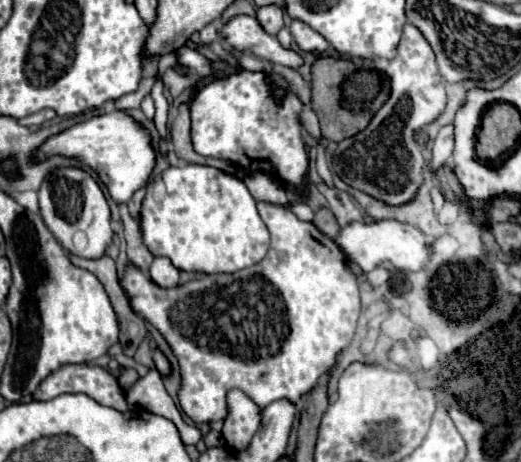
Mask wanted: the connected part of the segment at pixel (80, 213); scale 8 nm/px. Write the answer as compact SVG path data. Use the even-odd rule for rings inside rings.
M61 168L51 172L39 190L41 216L55 240L71 254L97 260L113 240L111 214L97 182L79 168Z

